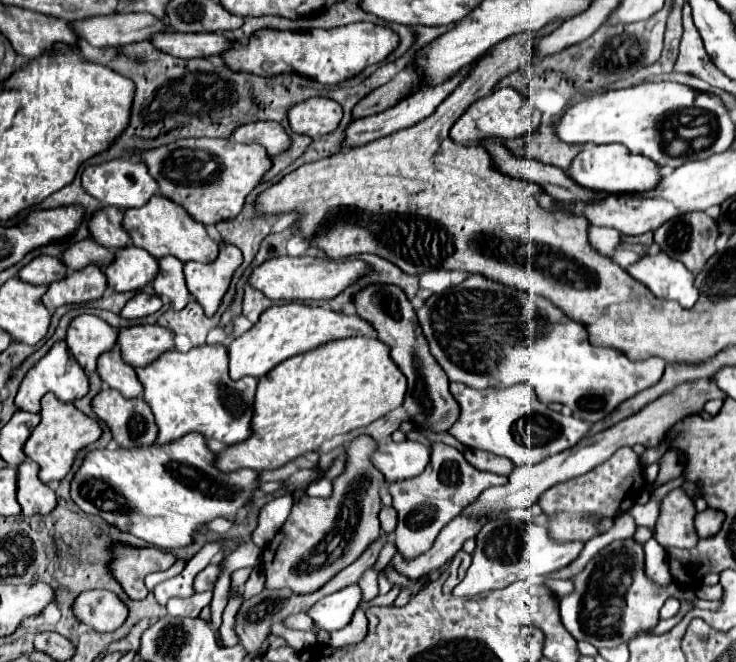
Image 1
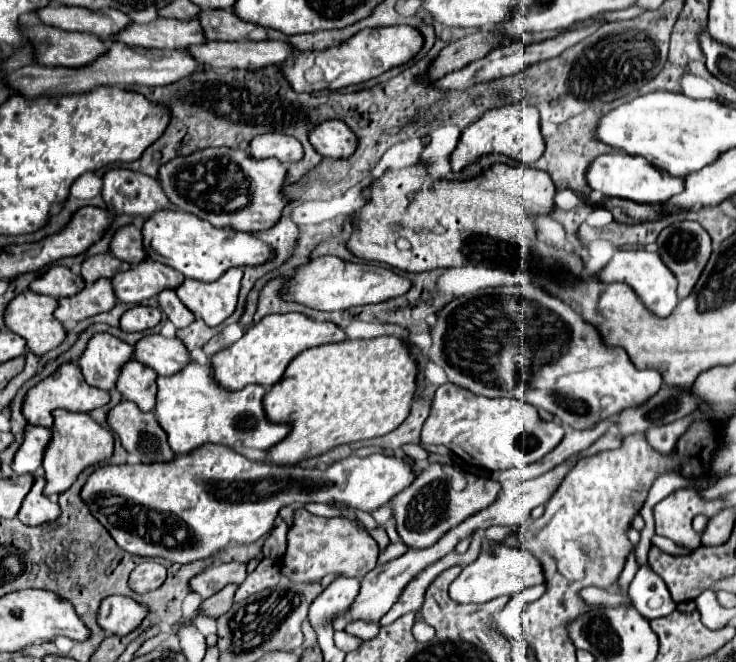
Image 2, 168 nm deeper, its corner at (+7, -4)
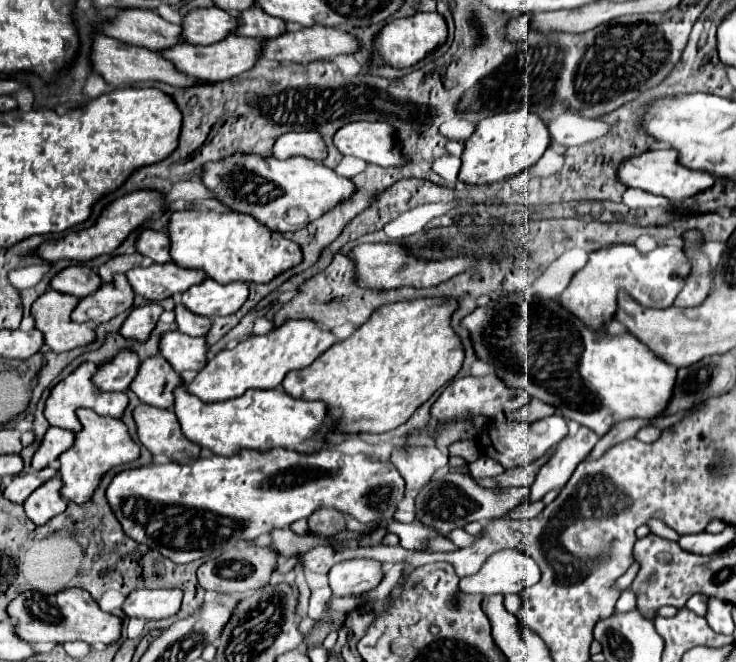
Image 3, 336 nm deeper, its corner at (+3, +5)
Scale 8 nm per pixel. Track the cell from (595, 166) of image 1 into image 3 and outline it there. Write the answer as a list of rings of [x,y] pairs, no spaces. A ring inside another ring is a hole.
[[[652,149],[642,155],[624,159],[618,167],[618,179],[628,187],[638,187],[654,195],[664,195],[672,201],[684,201],[714,185],[714,177],[710,173],[692,171],[692,169],[686,169],[684,165],[678,165],[678,153],[674,153],[672,149]]]

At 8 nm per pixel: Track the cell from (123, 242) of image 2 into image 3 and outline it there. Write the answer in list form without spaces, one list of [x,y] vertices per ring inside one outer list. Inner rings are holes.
[[[142,231],[136,241],[138,253],[150,257],[154,263],[170,263],[170,237],[162,231]]]

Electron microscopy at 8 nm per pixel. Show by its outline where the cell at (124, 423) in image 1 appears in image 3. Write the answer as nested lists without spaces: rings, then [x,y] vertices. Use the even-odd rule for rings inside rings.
[[[140,405],[134,411],[138,439],[152,455],[166,455],[174,463],[190,463],[200,457],[202,447],[184,437],[174,411]]]

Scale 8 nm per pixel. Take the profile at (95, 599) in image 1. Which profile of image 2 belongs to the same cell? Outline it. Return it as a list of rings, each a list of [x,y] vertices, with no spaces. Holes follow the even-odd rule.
[[[106,596],[100,602],[96,622],[104,632],[110,632],[114,636],[126,636],[142,622],[146,612],[146,606],[140,606],[132,598]]]

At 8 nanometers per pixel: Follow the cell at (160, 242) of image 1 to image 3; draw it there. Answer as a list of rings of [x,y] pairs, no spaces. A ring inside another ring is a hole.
[[[176,211],[170,217],[168,233],[172,239],[170,255],[176,265],[202,269],[210,279],[222,285],[232,281],[268,283],[302,261],[298,243],[286,239],[282,233],[266,229],[266,225],[242,213]]]

